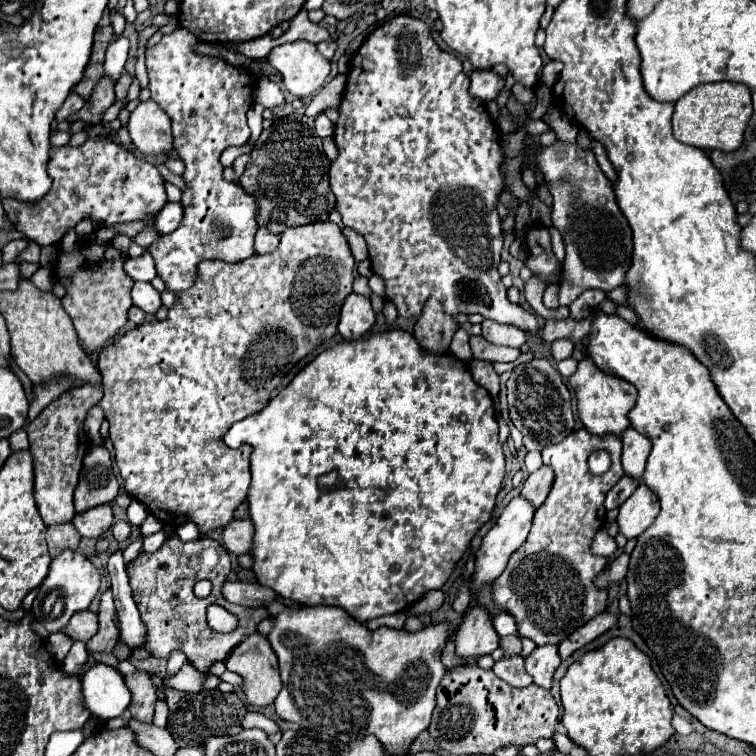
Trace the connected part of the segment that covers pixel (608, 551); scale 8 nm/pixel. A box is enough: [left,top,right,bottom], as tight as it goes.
[591,526,617,558]

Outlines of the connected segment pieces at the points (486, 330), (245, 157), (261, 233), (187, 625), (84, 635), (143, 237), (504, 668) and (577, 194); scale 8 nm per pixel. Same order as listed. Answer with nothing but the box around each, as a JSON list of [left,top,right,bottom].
[[483,320,527,348],[233,152,251,184],[255,228,279,254],[127,536,269,672],[63,610,99,642],[135,228,161,248],[493,656,533,688],[537,142,633,306]]

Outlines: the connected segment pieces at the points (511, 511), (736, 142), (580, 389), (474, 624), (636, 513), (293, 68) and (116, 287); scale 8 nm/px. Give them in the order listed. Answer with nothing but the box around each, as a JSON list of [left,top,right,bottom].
[[471,498,535,590],[673,82,753,152],[569,358,637,438],[455,606,499,664],[617,482,659,540],[267,40,331,98],[55,242,135,354]]

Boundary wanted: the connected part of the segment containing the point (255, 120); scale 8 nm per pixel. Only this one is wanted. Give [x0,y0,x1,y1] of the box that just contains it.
[247,104,265,146]

